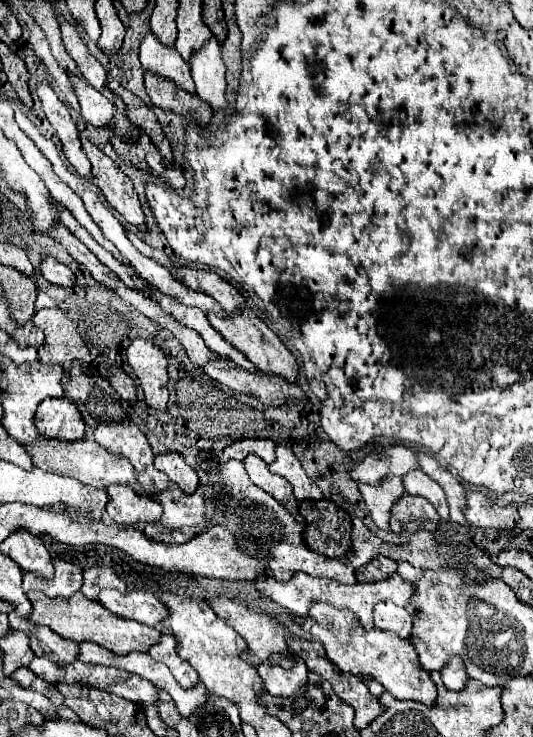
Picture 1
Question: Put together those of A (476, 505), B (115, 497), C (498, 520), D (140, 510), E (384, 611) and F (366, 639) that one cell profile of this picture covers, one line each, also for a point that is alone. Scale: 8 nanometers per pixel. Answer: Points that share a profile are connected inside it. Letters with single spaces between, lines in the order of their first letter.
A C
B D
E
F

